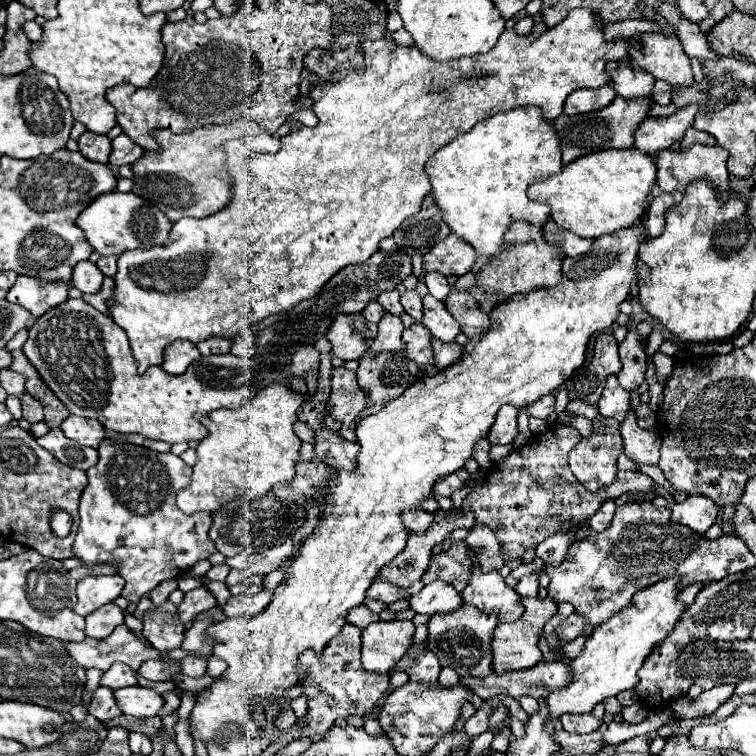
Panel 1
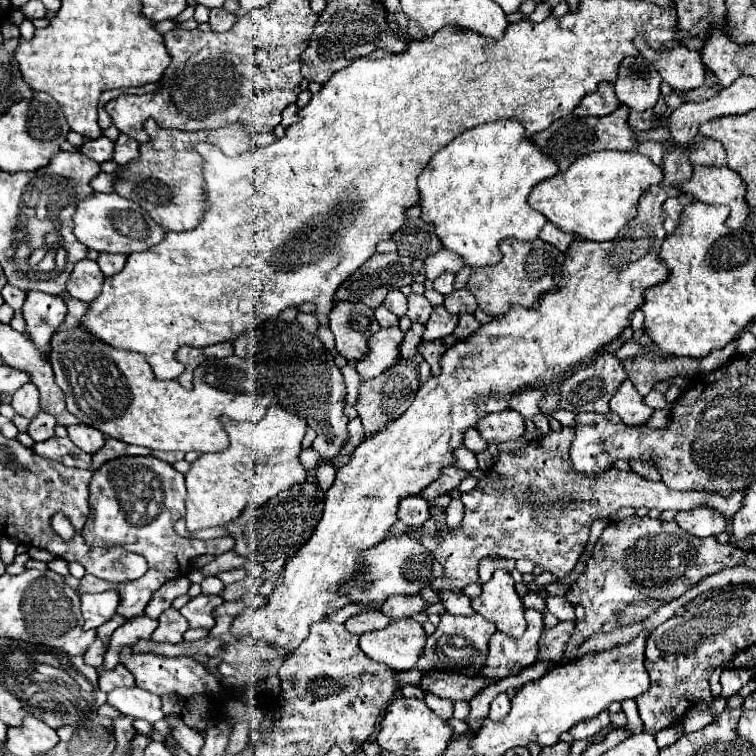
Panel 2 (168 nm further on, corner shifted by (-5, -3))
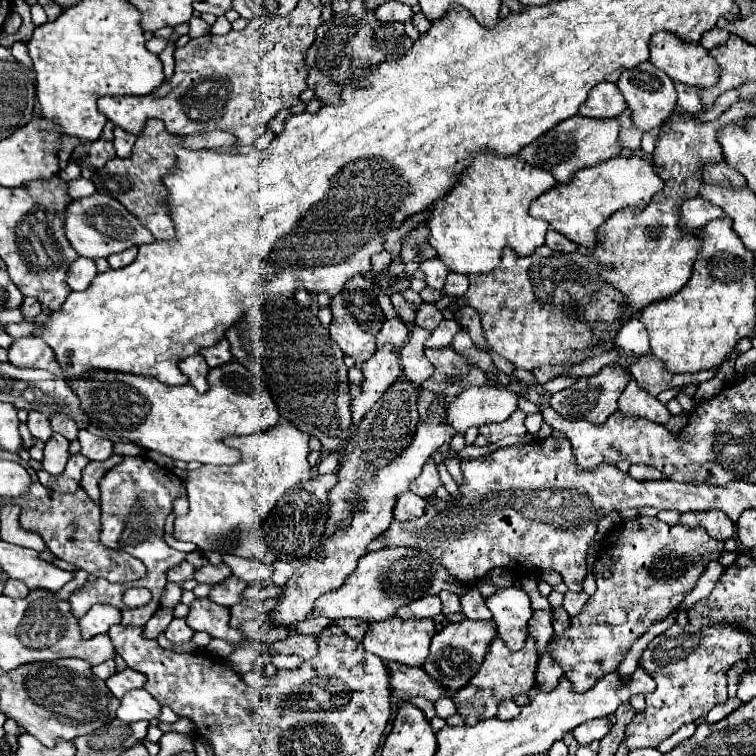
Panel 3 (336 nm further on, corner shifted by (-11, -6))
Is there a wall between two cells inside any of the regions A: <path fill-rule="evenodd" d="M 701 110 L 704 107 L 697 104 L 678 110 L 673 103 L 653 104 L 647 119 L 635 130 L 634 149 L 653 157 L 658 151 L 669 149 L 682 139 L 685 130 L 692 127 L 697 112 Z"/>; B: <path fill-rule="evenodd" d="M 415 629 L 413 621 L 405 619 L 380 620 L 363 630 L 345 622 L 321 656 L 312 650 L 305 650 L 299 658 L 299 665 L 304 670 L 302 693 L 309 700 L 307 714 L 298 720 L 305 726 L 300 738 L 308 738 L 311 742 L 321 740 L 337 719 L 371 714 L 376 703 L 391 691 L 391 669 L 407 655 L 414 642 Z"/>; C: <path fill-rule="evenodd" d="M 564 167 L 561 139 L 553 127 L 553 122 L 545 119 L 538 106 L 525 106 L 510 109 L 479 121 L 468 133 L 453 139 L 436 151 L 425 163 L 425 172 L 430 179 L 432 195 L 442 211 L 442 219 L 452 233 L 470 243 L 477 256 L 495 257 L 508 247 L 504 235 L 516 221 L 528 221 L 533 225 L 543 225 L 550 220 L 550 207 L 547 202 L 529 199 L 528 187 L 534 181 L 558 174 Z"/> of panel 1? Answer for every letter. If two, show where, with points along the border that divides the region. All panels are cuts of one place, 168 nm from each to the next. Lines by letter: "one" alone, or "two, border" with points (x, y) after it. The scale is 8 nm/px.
A: two, border (676, 112), (672, 112), (667, 116), (649, 116)
B: two, border (362, 630), (359, 647), (361, 664), (367, 670), (374, 673), (389, 674)
C: one

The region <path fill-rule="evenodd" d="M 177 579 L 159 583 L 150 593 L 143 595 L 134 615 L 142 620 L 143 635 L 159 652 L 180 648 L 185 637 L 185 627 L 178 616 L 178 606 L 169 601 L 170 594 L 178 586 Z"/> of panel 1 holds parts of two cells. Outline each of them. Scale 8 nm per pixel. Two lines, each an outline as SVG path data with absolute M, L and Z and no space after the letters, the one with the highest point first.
M169 579L159 583L155 589L152 589L150 593L143 595L137 604L137 609L134 611L134 615L137 619L142 620L145 612L147 612L150 607L155 607L166 603L170 597L170 594L175 591L178 586L177 579Z
M171 601L150 607L142 624L142 633L154 650L168 652L181 647L186 630L179 620L178 606Z

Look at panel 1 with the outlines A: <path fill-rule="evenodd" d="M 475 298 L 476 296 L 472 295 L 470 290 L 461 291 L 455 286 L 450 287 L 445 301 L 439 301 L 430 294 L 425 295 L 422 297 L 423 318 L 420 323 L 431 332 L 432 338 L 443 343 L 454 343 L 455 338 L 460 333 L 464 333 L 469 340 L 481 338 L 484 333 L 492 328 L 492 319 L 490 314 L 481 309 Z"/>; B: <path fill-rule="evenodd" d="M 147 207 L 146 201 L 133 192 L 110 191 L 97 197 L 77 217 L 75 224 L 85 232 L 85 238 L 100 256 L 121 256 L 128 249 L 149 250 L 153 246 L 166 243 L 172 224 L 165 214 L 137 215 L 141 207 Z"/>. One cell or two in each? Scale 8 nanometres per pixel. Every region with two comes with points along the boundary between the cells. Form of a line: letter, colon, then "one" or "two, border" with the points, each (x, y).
A: two, border (444, 301), (446, 308), (458, 323), (461, 332)
B: one

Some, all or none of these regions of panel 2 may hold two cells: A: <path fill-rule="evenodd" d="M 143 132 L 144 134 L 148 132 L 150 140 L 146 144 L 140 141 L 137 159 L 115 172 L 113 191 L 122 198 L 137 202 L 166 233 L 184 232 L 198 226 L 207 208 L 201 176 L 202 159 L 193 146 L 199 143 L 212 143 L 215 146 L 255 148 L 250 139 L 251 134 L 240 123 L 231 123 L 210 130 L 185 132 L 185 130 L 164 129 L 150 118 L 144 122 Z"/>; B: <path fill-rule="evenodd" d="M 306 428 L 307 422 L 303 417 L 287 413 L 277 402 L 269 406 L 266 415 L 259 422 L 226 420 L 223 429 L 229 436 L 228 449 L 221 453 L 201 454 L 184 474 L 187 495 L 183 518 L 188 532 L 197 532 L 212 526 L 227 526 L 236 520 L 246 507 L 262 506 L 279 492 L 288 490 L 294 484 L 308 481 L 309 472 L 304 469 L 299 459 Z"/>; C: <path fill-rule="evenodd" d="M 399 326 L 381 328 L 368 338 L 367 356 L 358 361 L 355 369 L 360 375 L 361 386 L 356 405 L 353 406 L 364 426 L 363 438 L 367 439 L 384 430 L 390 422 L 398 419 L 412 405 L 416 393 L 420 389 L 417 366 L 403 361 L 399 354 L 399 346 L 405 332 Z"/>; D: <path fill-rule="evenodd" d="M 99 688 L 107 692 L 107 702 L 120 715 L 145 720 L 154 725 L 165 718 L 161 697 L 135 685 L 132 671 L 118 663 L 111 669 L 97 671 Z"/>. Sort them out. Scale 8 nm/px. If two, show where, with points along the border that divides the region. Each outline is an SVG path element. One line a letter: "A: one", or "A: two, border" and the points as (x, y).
A: one
B: one
C: two, border (401, 360), (376, 377), (361, 383)
D: two, border (134, 686), (118, 686), (107, 692)

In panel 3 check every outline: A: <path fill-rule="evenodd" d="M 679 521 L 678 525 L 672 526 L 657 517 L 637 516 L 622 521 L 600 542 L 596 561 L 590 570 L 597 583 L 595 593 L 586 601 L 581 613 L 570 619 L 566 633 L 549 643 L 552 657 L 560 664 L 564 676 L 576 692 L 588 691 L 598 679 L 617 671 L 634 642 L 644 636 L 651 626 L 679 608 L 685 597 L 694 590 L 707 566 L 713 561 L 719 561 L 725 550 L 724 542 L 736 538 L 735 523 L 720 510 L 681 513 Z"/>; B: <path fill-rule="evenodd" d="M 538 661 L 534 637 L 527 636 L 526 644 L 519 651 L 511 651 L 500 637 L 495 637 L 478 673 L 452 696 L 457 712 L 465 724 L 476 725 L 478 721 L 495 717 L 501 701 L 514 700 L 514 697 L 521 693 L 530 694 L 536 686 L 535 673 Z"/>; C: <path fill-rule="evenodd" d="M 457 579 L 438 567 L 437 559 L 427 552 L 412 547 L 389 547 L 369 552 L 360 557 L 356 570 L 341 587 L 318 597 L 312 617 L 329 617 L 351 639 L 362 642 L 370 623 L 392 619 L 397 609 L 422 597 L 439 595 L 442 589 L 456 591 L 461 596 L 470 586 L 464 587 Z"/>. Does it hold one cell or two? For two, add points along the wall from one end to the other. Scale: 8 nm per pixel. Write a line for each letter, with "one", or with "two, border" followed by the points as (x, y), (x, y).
A: two, border (679, 524), (689, 527), (701, 527), (711, 536), (723, 542)
B: one
C: two, border (333, 620), (342, 617), (355, 617), (370, 622)

